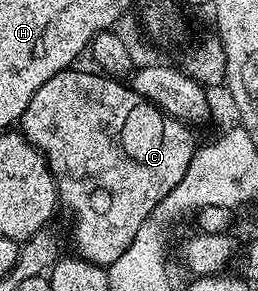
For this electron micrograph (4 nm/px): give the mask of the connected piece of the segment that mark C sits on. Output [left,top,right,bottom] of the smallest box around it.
[19,70,199,266]

